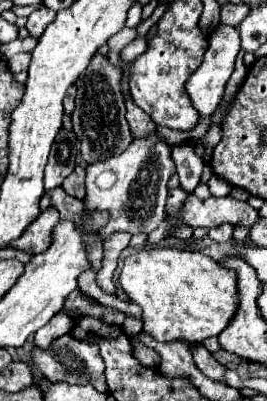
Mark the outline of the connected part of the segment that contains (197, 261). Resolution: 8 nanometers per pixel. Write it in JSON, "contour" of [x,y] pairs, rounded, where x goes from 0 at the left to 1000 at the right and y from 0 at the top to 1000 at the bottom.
{"contour":[[[640,616],[521,621],[468,646],[468,661],[446,681],[446,706],[491,751],[536,771],[536,825],[558,830],[581,850],[753,855],[790,835],[820,835],[843,810],[858,810],[895,766],[880,676],[828,666],[813,651],[738,626],[670,626]]]}

